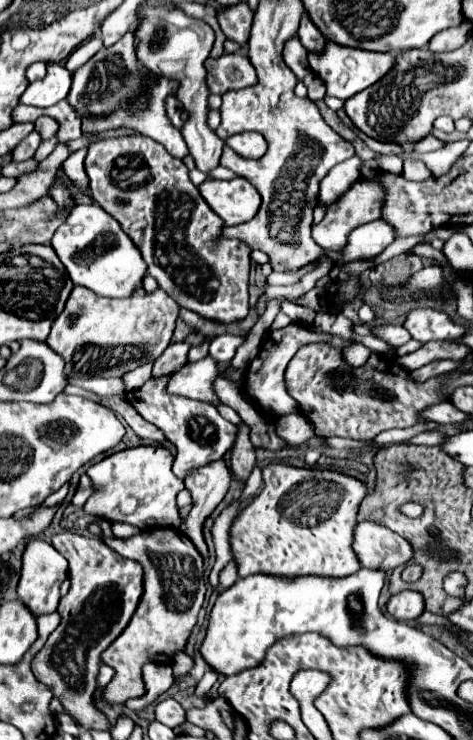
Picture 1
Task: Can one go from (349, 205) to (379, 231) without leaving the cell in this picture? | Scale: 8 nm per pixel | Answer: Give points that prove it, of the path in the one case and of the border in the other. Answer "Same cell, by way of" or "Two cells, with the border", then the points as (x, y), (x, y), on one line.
Two cells, with the border (331, 252), (342, 250), (346, 246), (347, 236), (349, 236), (349, 234), (355, 228), (358, 228), (359, 226), (380, 219)

